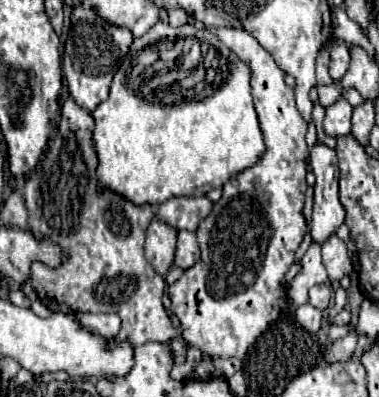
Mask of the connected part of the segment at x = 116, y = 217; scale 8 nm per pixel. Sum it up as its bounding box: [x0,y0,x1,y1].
[25,98,177,346]

